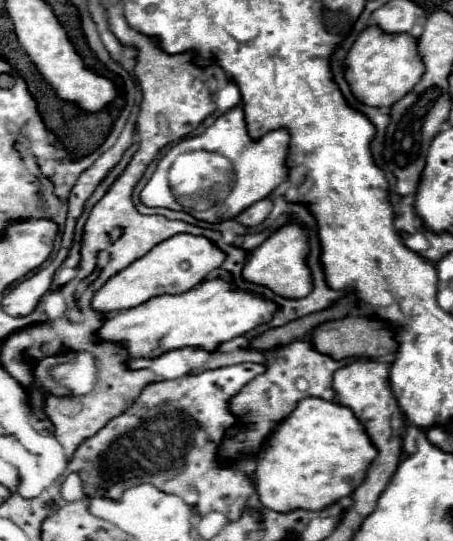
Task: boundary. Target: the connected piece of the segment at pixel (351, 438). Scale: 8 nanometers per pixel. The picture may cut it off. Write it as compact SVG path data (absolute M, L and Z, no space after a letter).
M316 397L300 399L294 411L282 419L274 431L274 435L266 443L266 451L256 461L256 493L264 507L288 513L294 509L308 509L308 511L320 511L342 497L348 497L366 477L366 469L370 461L374 459L374 445L370 445L370 437L362 433L362 425L358 425L358 419L350 409L342 409L342 405L332 401L322 401Z

